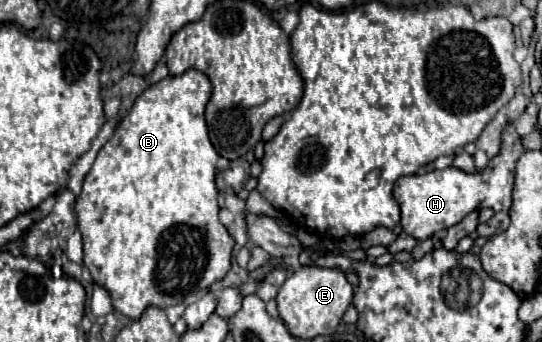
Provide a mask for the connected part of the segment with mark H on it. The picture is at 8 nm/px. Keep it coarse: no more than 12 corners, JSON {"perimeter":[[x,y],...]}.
{"perimeter":[[514,125],[480,173],[400,177],[402,229],[424,241],[474,209],[508,212],[524,153]]}

